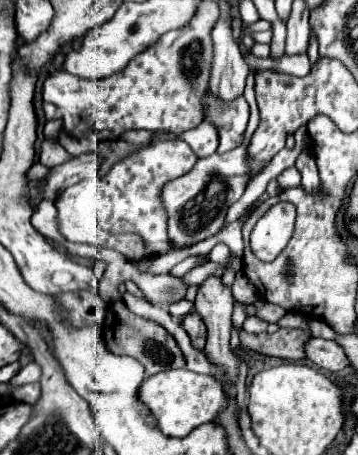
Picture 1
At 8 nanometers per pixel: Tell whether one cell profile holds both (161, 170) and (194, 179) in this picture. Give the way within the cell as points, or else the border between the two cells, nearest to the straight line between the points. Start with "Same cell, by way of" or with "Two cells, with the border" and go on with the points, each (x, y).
Two cells, with the border (174, 249), (167, 236), (167, 215), (162, 205), (161, 190), (168, 181), (188, 173), (199, 158)

